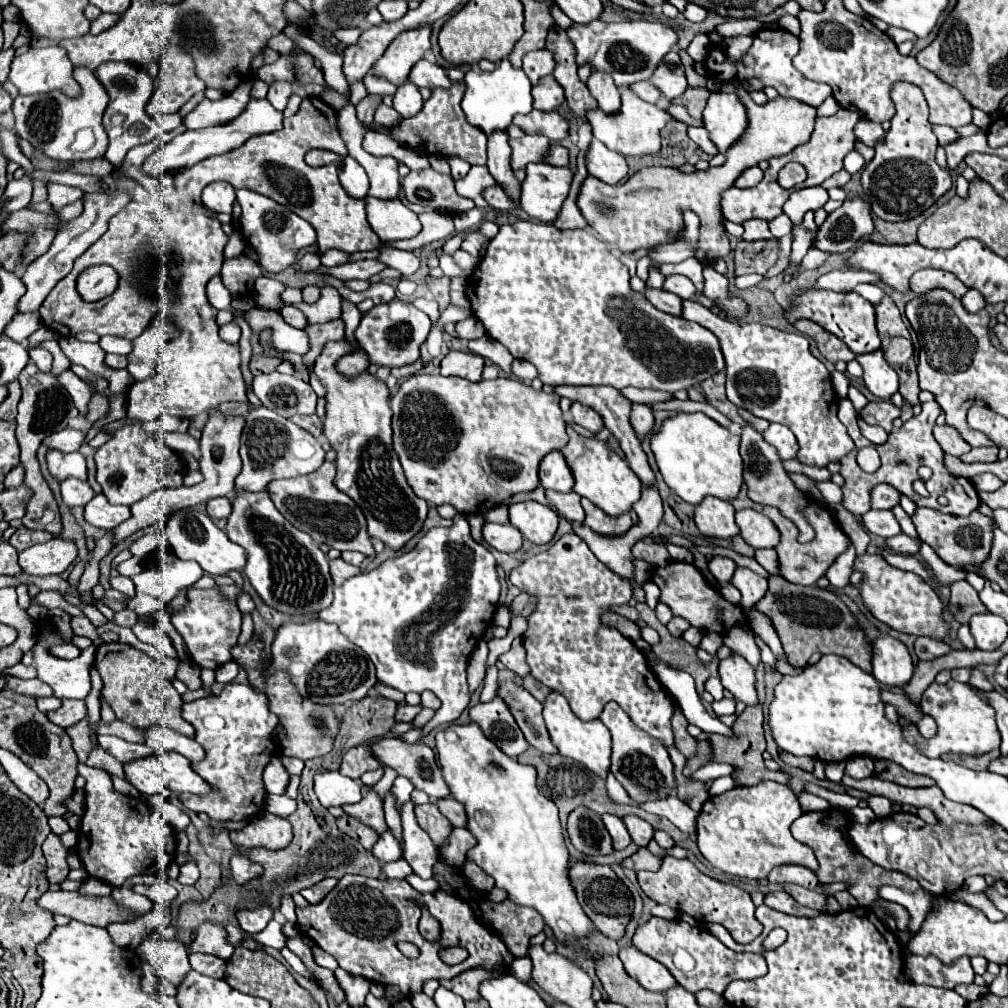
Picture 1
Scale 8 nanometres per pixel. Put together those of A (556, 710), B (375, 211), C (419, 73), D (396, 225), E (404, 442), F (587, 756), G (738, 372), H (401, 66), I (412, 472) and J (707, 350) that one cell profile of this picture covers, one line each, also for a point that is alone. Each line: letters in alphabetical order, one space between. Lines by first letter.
A F
B D
C
E I
G
H
J

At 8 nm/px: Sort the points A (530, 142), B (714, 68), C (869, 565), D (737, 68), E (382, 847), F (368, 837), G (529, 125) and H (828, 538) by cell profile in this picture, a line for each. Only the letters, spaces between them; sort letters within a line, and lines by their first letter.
A
B D
C
E
F
G
H

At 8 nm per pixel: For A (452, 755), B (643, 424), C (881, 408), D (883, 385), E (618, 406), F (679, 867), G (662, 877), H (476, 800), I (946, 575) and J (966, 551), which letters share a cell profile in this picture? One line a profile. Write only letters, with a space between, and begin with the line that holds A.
A H
B
C
D
E
F G
I
J

